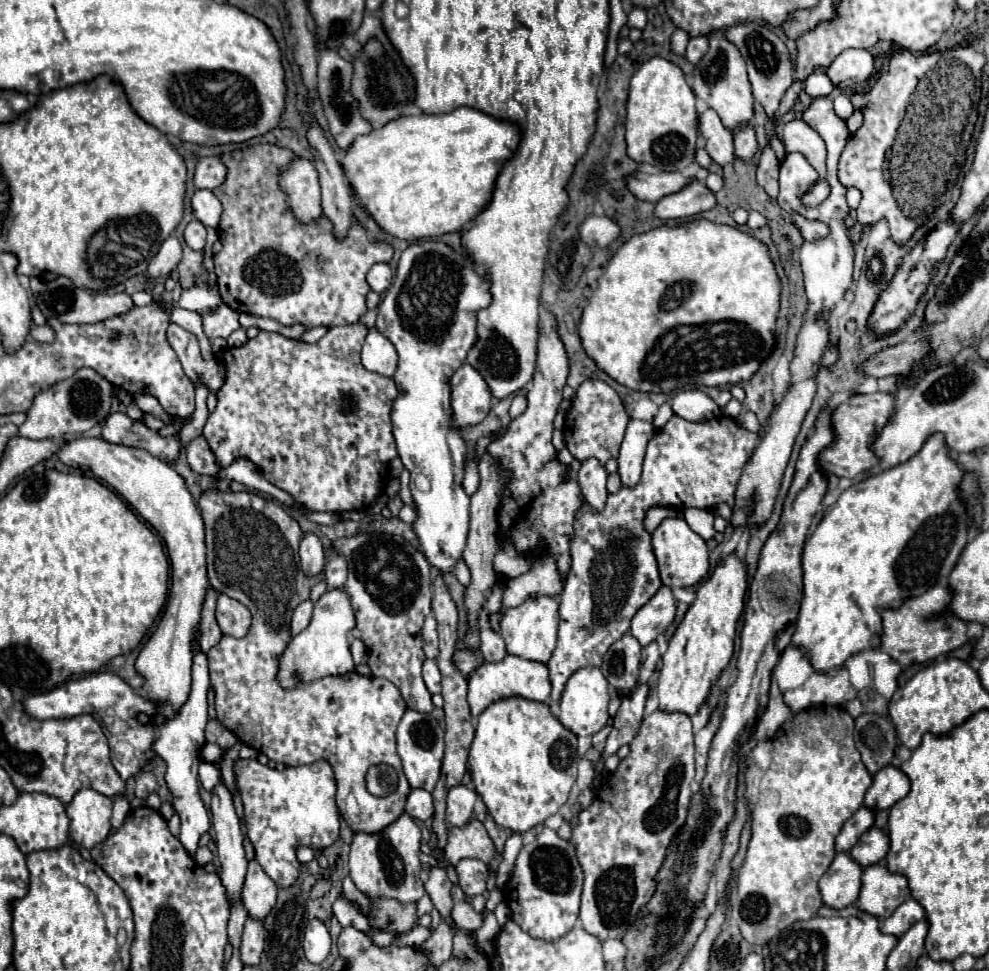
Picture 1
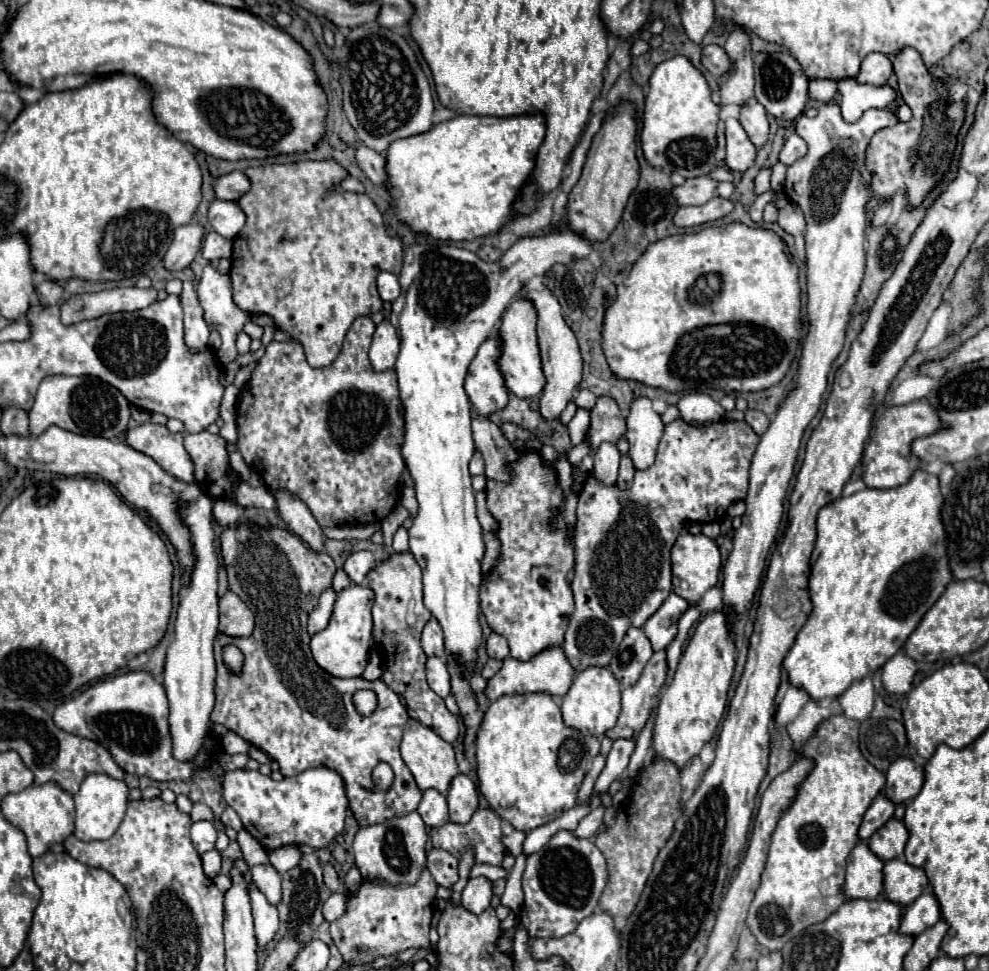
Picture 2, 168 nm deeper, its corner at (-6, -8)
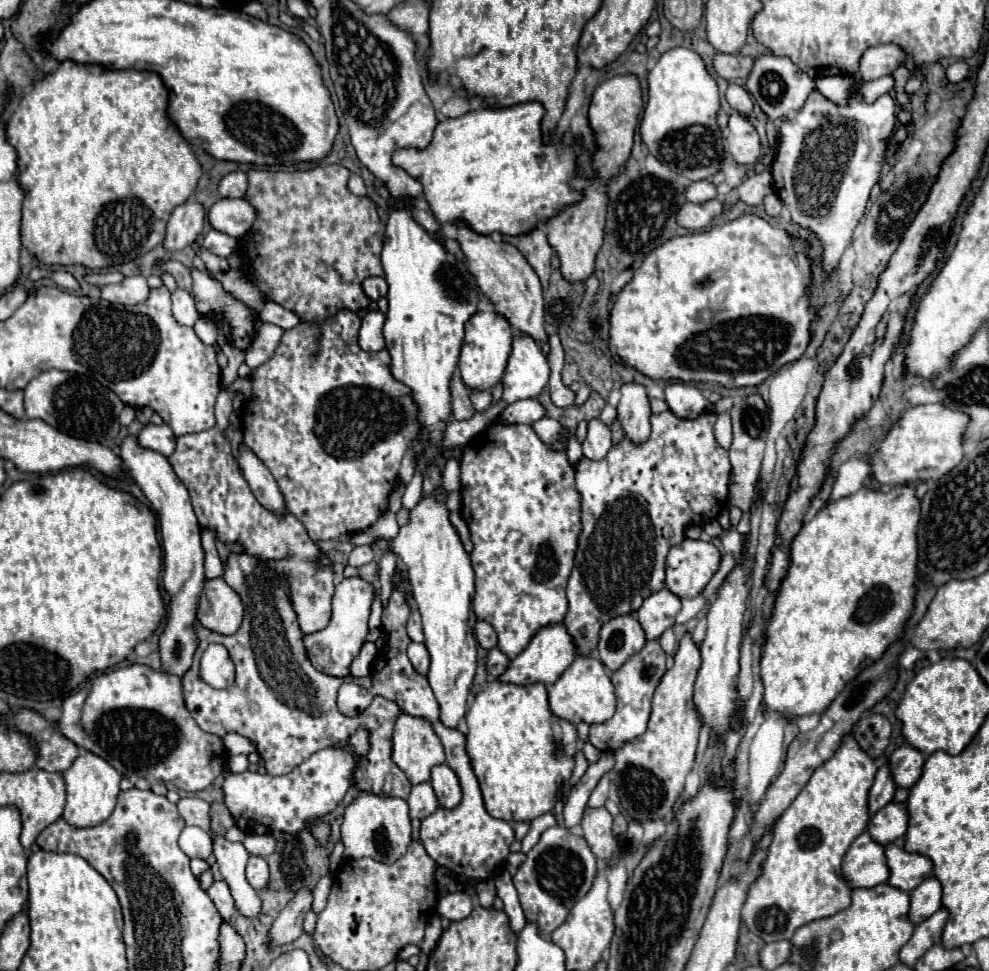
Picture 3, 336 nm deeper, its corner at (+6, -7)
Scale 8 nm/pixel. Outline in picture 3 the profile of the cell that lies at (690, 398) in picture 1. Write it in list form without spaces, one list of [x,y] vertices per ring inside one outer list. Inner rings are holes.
[[[683,382],[669,384],[665,388],[665,400],[669,404],[669,410],[679,418],[699,418],[711,410],[711,404],[703,398],[703,394]]]

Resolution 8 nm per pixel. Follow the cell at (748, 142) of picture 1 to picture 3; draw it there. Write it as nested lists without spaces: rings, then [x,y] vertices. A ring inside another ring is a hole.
[[[729,84],[725,96],[727,96],[729,106],[731,106],[735,112],[739,112],[739,114],[743,114],[743,116],[749,116],[749,114],[753,112],[753,100],[751,100],[751,96],[747,94],[745,88],[741,88],[741,86],[737,86],[737,84]]]

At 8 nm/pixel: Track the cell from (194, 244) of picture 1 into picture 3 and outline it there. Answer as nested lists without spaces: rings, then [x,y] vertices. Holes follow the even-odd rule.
[[[209,230],[203,238],[203,248],[207,248],[209,252],[217,254],[217,256],[231,256],[239,246],[239,240],[223,234],[223,232],[217,232],[217,230]]]

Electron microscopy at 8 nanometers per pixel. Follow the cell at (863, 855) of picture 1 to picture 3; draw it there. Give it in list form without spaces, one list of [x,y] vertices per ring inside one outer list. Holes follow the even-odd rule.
[[[889,802],[887,806],[883,806],[871,820],[867,826],[867,832],[871,834],[871,838],[881,844],[893,844],[897,840],[903,838],[905,830],[907,830],[907,810],[905,804],[895,804]]]

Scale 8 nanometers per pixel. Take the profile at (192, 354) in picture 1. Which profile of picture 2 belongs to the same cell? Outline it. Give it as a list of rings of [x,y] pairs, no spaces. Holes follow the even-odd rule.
[[[193,281],[183,283],[181,305],[183,305],[183,313],[185,313],[185,341],[193,351],[199,351],[201,347],[207,347],[211,329],[209,329],[207,321],[203,319],[203,307],[199,303]]]

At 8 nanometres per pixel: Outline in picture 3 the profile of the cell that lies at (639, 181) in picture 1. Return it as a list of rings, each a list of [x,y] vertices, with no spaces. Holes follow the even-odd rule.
[[[711,180],[691,182],[691,186],[685,188],[685,198],[687,198],[687,202],[693,202],[693,204],[701,204],[701,202],[707,202],[711,198],[717,198],[715,184]]]

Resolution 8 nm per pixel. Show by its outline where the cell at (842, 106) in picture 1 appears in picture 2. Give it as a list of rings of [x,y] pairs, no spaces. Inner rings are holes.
[[[847,77],[837,81],[837,101],[841,107],[841,113],[845,115],[845,121],[853,123],[857,121],[867,109],[883,109],[895,103],[895,89],[889,85],[869,85],[859,83],[855,77]]]

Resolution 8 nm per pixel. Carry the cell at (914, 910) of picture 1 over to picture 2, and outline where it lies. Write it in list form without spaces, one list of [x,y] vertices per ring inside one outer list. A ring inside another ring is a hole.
[[[923,893],[921,897],[917,897],[905,909],[905,915],[903,915],[899,931],[917,937],[921,931],[929,929],[939,919],[941,919],[941,907],[939,907],[937,897],[933,893]]]

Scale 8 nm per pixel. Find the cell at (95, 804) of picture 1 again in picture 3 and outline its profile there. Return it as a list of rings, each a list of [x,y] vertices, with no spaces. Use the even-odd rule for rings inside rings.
[[[81,752],[79,758],[73,762],[73,766],[63,774],[63,778],[67,786],[67,804],[63,812],[65,822],[69,822],[75,828],[89,828],[89,826],[99,826],[111,816],[117,804],[121,774],[109,762],[105,762],[97,754]]]

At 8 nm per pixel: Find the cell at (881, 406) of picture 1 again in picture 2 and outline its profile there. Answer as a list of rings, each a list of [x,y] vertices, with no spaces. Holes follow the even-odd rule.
[[[909,403],[901,407],[889,407],[883,417],[875,417],[871,441],[863,453],[863,481],[867,487],[891,489],[907,483],[911,475],[923,465],[919,457],[911,453],[911,443],[919,437],[929,437],[943,427],[937,411],[931,403]]]

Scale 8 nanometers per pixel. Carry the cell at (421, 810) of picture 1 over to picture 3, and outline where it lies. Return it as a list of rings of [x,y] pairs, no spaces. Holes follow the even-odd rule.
[[[425,782],[425,784],[413,786],[407,804],[409,804],[409,814],[411,814],[411,818],[423,820],[423,818],[427,818],[429,814],[433,814],[433,812],[437,810],[437,798],[435,798],[435,792],[433,792],[431,784]]]

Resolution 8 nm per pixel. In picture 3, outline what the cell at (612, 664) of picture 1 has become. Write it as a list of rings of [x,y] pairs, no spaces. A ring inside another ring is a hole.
[[[617,616],[609,620],[599,632],[599,660],[617,672],[637,650],[645,646],[645,634],[635,616]]]

